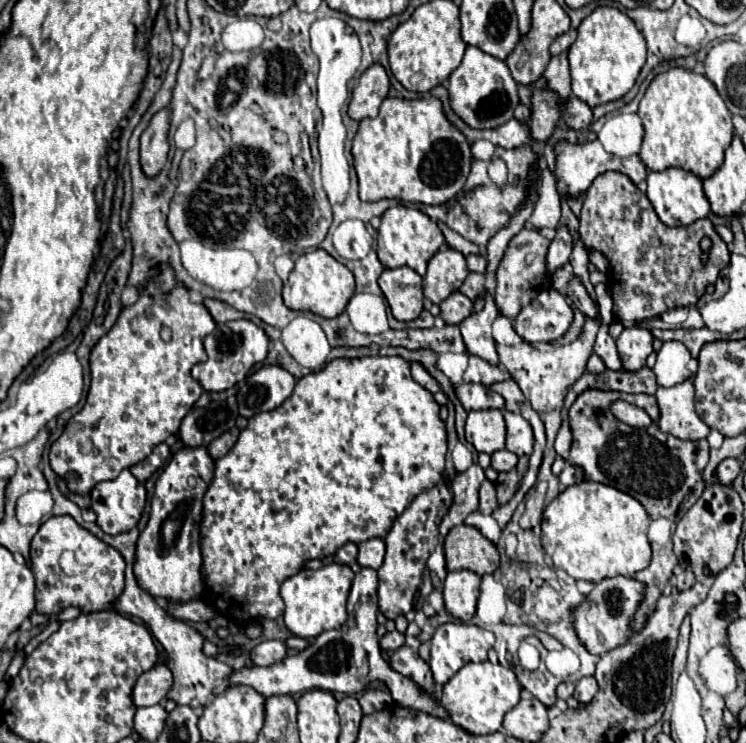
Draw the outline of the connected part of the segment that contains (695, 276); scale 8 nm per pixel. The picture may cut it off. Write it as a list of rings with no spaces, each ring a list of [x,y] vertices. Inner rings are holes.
[[[604,172],[590,184],[588,192],[584,194],[584,204],[580,214],[580,238],[588,248],[600,250],[610,262],[610,294],[614,300],[612,312],[614,312],[614,318],[620,320],[622,324],[654,318],[672,308],[694,306],[698,298],[704,294],[706,286],[714,284],[720,270],[730,262],[730,250],[722,242],[722,238],[716,234],[708,218],[694,220],[684,228],[668,228],[666,224],[660,224],[660,218],[656,216],[652,204],[648,204],[648,198],[644,196],[644,192],[640,192],[638,186],[632,180],[628,180],[628,176],[624,176],[622,172]],[[704,236],[712,240],[708,266],[702,266],[702,260],[700,260],[700,254],[702,254],[700,240]]]

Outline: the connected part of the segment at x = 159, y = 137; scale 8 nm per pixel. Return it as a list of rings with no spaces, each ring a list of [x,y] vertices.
[[[170,108],[156,112],[140,136],[140,164],[146,176],[156,176],[168,158],[168,130],[170,130]]]

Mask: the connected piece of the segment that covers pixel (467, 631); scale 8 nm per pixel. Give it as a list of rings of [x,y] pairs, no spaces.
[[[448,622],[442,624],[434,638],[430,640],[430,668],[434,674],[434,680],[438,684],[446,684],[464,664],[468,662],[484,662],[488,650],[494,646],[494,634],[490,630],[484,630],[480,626],[474,624],[456,624],[456,622]]]

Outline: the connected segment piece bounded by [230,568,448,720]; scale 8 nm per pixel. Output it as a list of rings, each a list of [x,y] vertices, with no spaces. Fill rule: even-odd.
[[[362,568],[354,578],[354,584],[352,584],[352,590],[350,590],[350,596],[348,596],[350,618],[346,620],[346,624],[342,624],[336,630],[322,632],[320,636],[316,636],[312,640],[312,644],[306,650],[298,652],[296,656],[284,658],[280,664],[272,664],[272,666],[266,666],[266,668],[260,668],[260,666],[242,668],[242,670],[236,670],[230,678],[234,680],[234,684],[252,686],[254,690],[258,690],[266,698],[268,696],[296,694],[296,692],[304,692],[304,690],[312,690],[312,688],[320,688],[320,690],[328,690],[328,692],[344,692],[344,694],[352,696],[352,694],[362,692],[364,686],[368,686],[372,680],[380,680],[388,686],[390,696],[402,708],[424,710],[432,716],[440,716],[440,718],[448,720],[448,712],[440,706],[440,702],[434,696],[420,690],[410,678],[392,670],[390,664],[382,658],[380,646],[378,646],[378,636],[376,636],[376,626],[378,626],[376,616],[372,612],[366,614],[368,608],[362,608],[358,612],[358,616],[354,618],[352,606],[358,602],[360,596],[376,596],[376,588],[378,588],[376,570]],[[362,668],[366,668],[364,680],[362,680],[362,674],[360,674]]]

